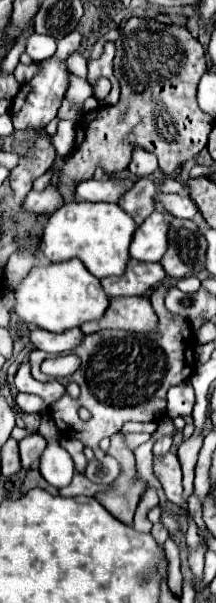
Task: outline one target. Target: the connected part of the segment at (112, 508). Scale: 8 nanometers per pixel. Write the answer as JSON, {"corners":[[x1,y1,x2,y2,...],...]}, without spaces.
{"corners":[[119,435,111,437,111,447,107,455,115,457,121,465,121,475,113,481,111,489,101,491,95,495,95,499,121,523,131,525,133,515,137,509,137,503,141,501,145,489,149,487,147,481,141,481,135,477,135,455,123,445,123,439]]}

